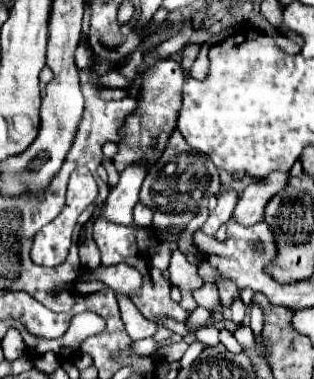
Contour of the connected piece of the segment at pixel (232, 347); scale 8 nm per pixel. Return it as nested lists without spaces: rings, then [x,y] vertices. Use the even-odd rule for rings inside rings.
[[[221,330],[221,332],[219,332],[219,340],[221,340],[221,344],[223,344],[229,352],[235,352],[235,354],[237,354],[237,352],[243,350],[243,346],[233,338],[233,334],[231,334],[229,330]]]

